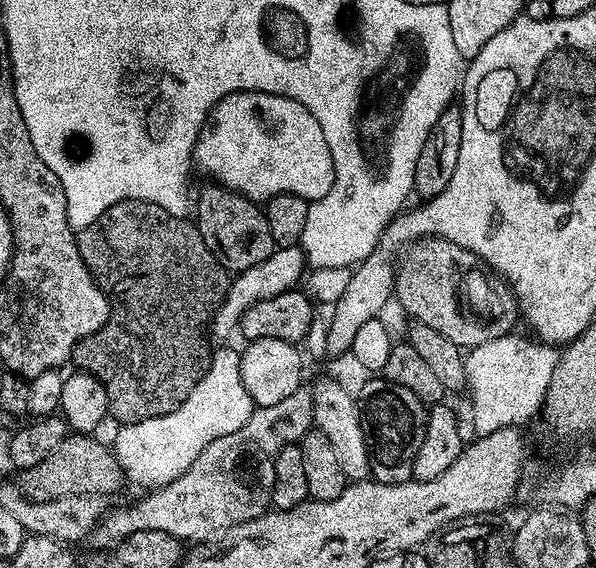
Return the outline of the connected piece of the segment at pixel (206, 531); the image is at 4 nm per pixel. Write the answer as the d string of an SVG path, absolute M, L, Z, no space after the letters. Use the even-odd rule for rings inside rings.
M308 387L298 388L291 398L283 398L283 402L275 402L275 406L254 407L248 422L239 426L235 434L215 438L175 482L142 495L145 496L142 500L127 508L106 511L92 531L91 540L98 544L98 549L108 550L136 532L163 530L163 534L171 534L182 542L205 542L201 540L209 540L220 532L221 535L228 533L236 524L264 516L271 503L261 492L257 492L257 500L253 500L253 496L249 496L249 476L233 476L233 468L249 468L245 452L269 448L269 452L279 455L286 445L300 442L313 427L313 394Z

